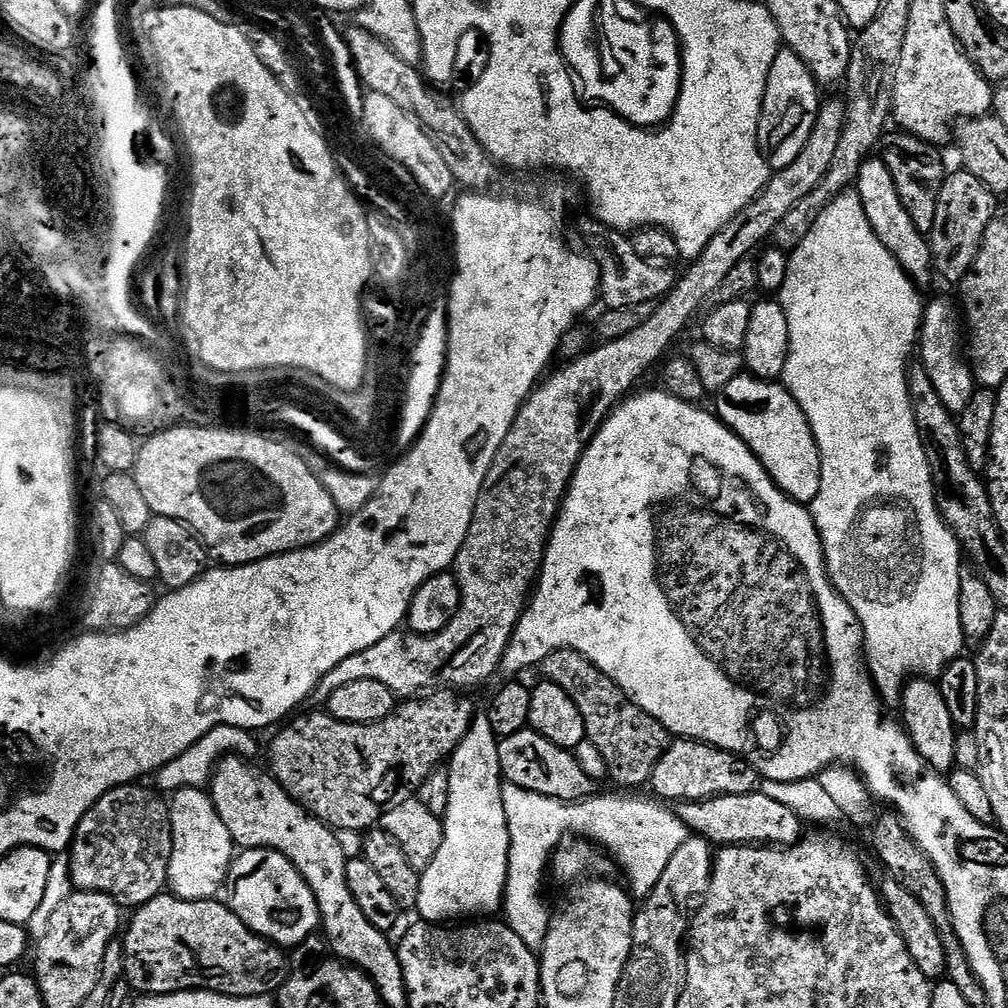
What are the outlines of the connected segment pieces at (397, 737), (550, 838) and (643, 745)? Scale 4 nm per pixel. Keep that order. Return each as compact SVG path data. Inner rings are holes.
M448 694L445 700L432 700L436 698L416 698L405 706L397 707L395 713L386 720L380 721L379 724L347 724L341 720L336 720L334 717L321 714L321 716L300 716L297 715L291 722L285 723L279 729L280 733L272 740L272 764L270 763L270 771L275 776L276 781L279 782L287 792L300 804L303 804L312 815L317 816L325 824L335 825L337 829L345 828L348 832L360 832L371 830L381 823L384 815L390 810L394 810L394 806L402 806L402 802L413 799L416 787L423 785L428 777L433 772L437 771L440 764L449 759L452 753L456 751L456 747L462 742L462 738L468 732L468 726L474 719L474 711L472 712L472 704L468 700L455 700L455 695Z
M521 788L509 791L504 798L504 805L507 808L508 814L508 825L510 826L510 840L512 846L510 848L510 866L508 867L508 890L504 893L504 903L502 905L503 915L508 915L506 917L506 923L508 927L513 928L518 934L518 938L522 938L522 942L526 942L530 945L533 950L539 949L544 943L544 939L548 937L548 925L550 923L550 915L548 916L548 908L544 905L544 900L540 897L540 891L544 888L544 876L546 880L546 873L549 871L552 862L552 853L555 852L556 848L559 847L560 843L569 835L575 834L577 837L583 838L585 840L592 841L593 844L599 846L601 849L613 852L618 859L624 863L624 868L626 871L630 872L632 878L632 884L637 888L638 891L644 892L643 894L651 893L652 889L656 887L657 884L663 880L666 870L670 866L670 862L674 858L674 854L678 854L678 850L682 850L682 846L690 838L690 829L688 826L687 819L683 815L680 816L676 812L671 812L667 808L669 805L667 803L661 802L659 799L651 798L652 800L643 800L640 794L620 794L624 796L599 796L599 794L593 795L591 798L582 800L579 802L569 802L566 800L555 800L549 796L543 796L542 794L534 794L533 792L527 792Z
M574 649L558 650L550 654L542 665L543 679L549 684L562 686L582 714L586 722L586 738L606 758L610 776L617 780L624 790L640 790L652 779L654 770L664 759L670 748L670 733L659 720L646 714L613 680L594 662L587 660Z

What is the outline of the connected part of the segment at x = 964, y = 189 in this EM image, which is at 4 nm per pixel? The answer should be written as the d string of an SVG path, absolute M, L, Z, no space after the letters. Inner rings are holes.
M959 170L947 177L940 191L940 211L937 212L934 227L930 232L932 259L937 273L941 272L948 280L963 281L975 269L976 259L984 244L988 227L997 219L997 193L993 192L974 174Z

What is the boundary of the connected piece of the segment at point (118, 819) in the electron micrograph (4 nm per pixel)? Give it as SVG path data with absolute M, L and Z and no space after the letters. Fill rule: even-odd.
M133 782L121 784L119 788L112 788L103 798L91 808L91 810L80 820L80 825L76 827L75 837L70 845L70 863L72 865L72 883L82 892L105 892L115 896L117 901L125 905L139 906L149 904L152 899L161 895L165 891L168 883L168 871L170 870L170 858L172 857L172 822L170 819L170 804L167 799L163 800L156 792L151 792L148 788L143 788L143 783Z

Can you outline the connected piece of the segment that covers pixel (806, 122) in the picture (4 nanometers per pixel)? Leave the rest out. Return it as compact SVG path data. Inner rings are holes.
M782 50L774 60L760 111L760 150L769 169L779 170L790 166L802 154L806 142L816 125L816 116L822 103L821 89L812 71L798 58L798 54Z

